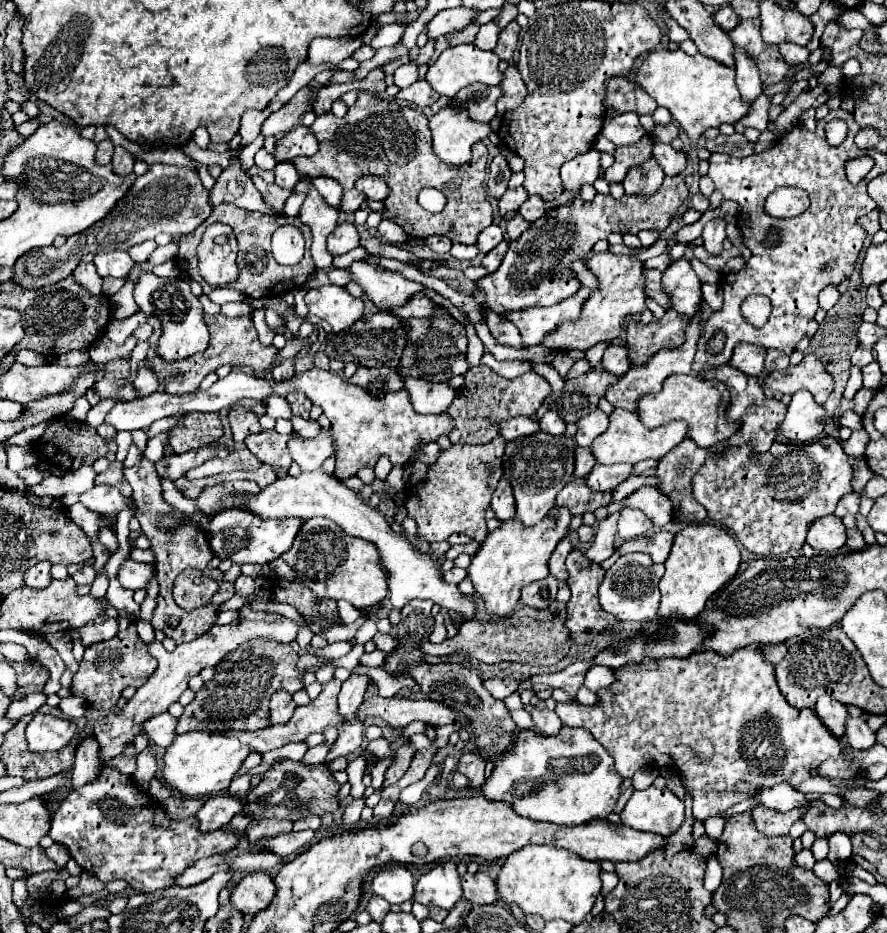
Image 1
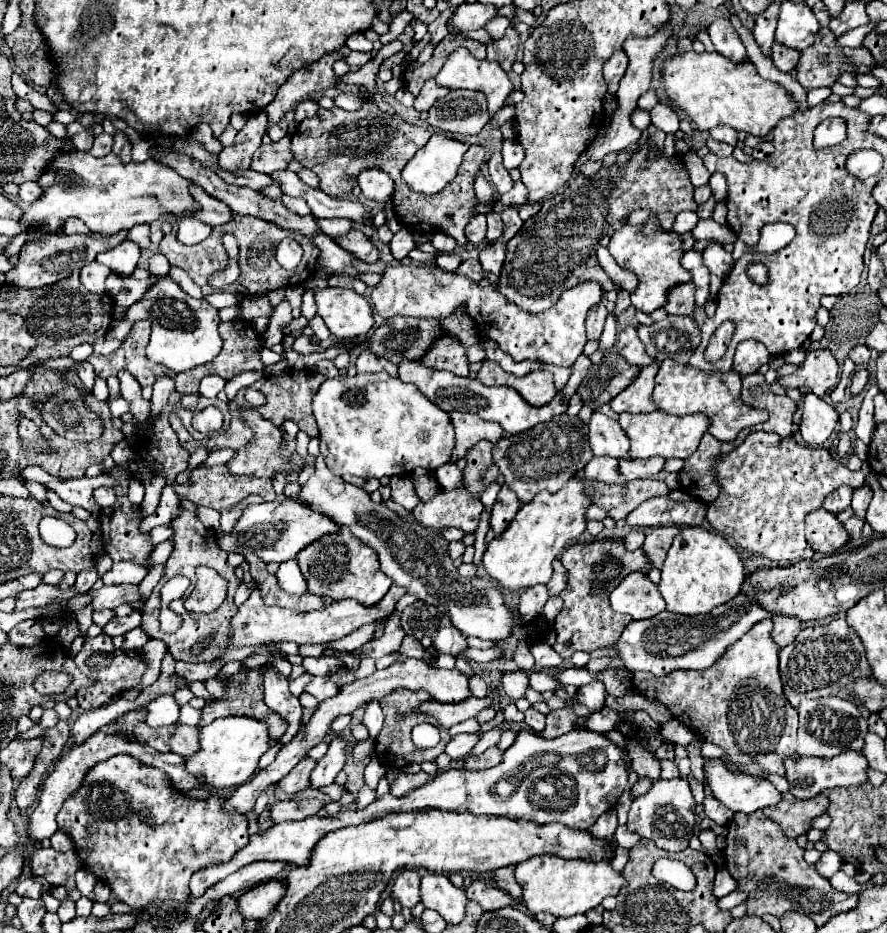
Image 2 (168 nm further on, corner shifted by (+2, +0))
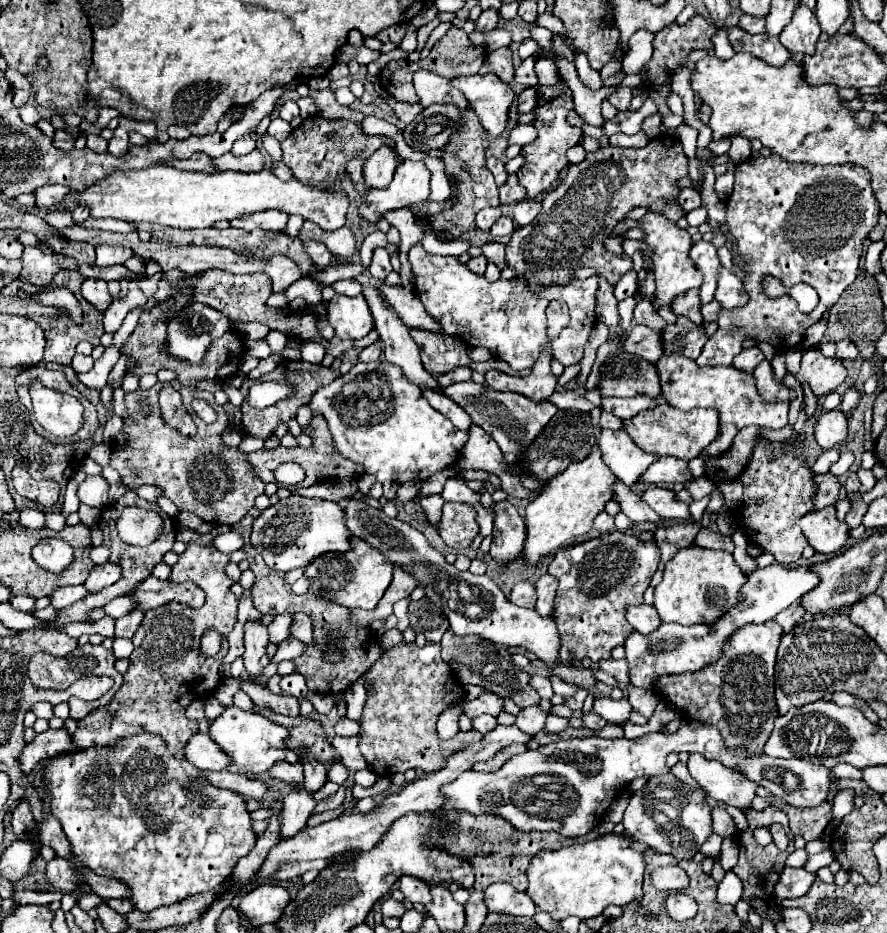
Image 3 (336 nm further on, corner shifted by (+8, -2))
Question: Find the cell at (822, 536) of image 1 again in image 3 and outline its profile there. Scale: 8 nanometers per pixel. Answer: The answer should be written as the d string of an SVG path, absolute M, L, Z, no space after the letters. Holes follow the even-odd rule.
M834 506L808 512L800 518L800 528L808 538L808 544L820 554L838 554L850 536L846 522L836 518Z

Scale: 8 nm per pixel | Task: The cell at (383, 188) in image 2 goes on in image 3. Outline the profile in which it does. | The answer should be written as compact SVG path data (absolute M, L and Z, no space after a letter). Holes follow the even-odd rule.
M380 146L364 164L366 186L370 188L386 188L394 176L398 166L398 154L392 146Z

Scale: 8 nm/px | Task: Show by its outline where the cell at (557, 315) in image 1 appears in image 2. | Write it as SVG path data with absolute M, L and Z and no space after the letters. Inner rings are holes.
M394 264L382 272L380 282L372 288L370 300L376 312L382 318L392 316L416 316L416 318L440 318L452 314L458 306L468 306L468 314L476 320L480 336L490 336L504 352L508 352L514 360L542 360L556 366L572 366L576 358L582 354L586 344L584 320L592 306L596 306L602 298L602 288L596 282L578 284L566 290L560 300L538 314L530 314L494 290L494 286L480 288L476 282L466 276L458 276L454 272L444 272L438 266L424 264Z

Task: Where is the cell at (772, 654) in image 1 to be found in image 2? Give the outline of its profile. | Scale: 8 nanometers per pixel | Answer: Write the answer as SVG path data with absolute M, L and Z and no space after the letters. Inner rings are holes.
M772 618L774 620L774 628L772 628L772 640L778 644L778 648L788 646L790 642L794 642L796 634L802 630L802 624L796 618Z

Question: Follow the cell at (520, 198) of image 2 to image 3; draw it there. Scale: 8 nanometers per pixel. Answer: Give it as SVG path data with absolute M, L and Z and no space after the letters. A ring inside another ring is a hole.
M510 174L506 184L502 184L500 188L500 204L518 204L520 200L526 200L526 190L524 186L518 182L516 174Z

